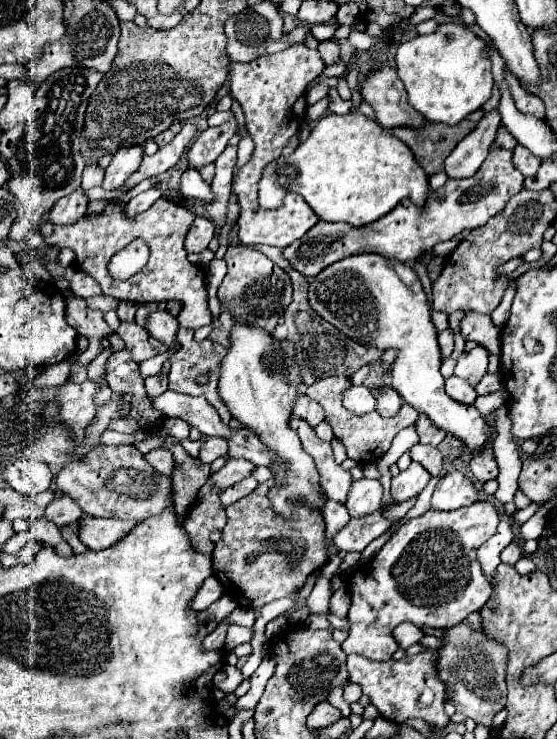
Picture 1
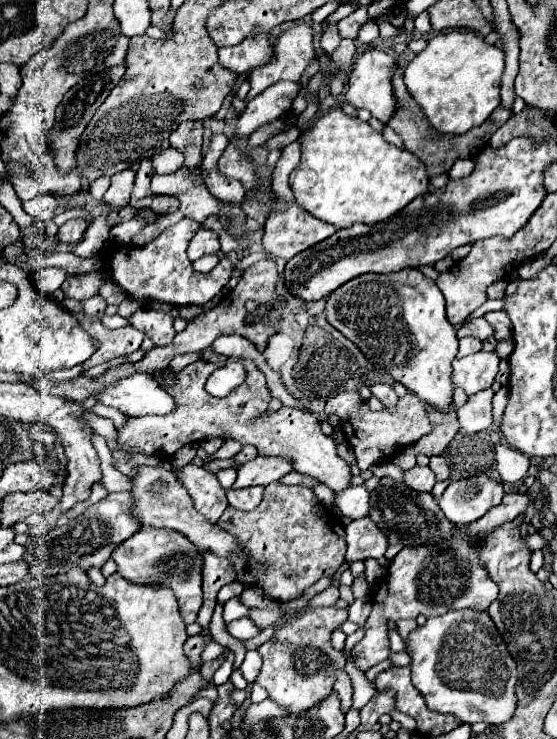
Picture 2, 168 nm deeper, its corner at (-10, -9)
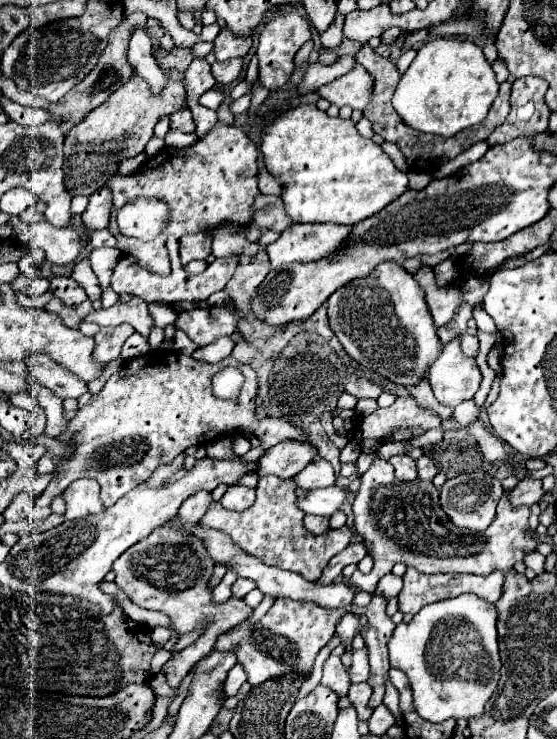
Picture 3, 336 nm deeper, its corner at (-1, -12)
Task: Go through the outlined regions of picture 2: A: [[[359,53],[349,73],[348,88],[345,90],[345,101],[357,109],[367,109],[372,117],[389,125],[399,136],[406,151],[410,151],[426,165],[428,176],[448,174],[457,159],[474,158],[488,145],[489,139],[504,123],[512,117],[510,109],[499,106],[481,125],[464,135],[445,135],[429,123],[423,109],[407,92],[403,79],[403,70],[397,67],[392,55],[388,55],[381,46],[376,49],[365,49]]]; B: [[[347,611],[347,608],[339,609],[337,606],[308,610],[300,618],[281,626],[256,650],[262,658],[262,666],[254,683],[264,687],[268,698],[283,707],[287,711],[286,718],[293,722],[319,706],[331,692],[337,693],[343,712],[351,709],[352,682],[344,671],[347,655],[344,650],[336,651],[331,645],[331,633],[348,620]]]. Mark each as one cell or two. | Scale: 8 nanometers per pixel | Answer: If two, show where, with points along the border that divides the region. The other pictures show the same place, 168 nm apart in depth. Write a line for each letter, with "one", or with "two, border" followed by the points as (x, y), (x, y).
A: two, border (397, 67), (391, 82), (394, 97), (397, 101), (397, 108), (385, 123)
B: two, border (343, 670), (335, 676), (332, 684), (334, 691)

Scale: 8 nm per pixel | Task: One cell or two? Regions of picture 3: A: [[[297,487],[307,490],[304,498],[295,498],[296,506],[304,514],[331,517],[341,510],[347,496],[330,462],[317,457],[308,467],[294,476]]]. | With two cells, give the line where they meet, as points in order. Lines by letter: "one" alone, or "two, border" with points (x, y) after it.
A: two, border (337, 483), (322, 487), (307, 490)

